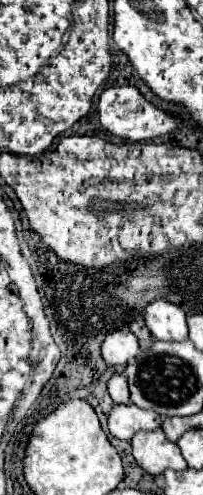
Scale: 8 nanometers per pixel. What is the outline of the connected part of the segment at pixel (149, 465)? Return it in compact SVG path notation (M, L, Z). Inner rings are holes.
M161 428L155 432L137 432L137 436L131 440L131 446L137 464L151 476L161 476L169 468L177 472L187 468L177 444L169 442Z

